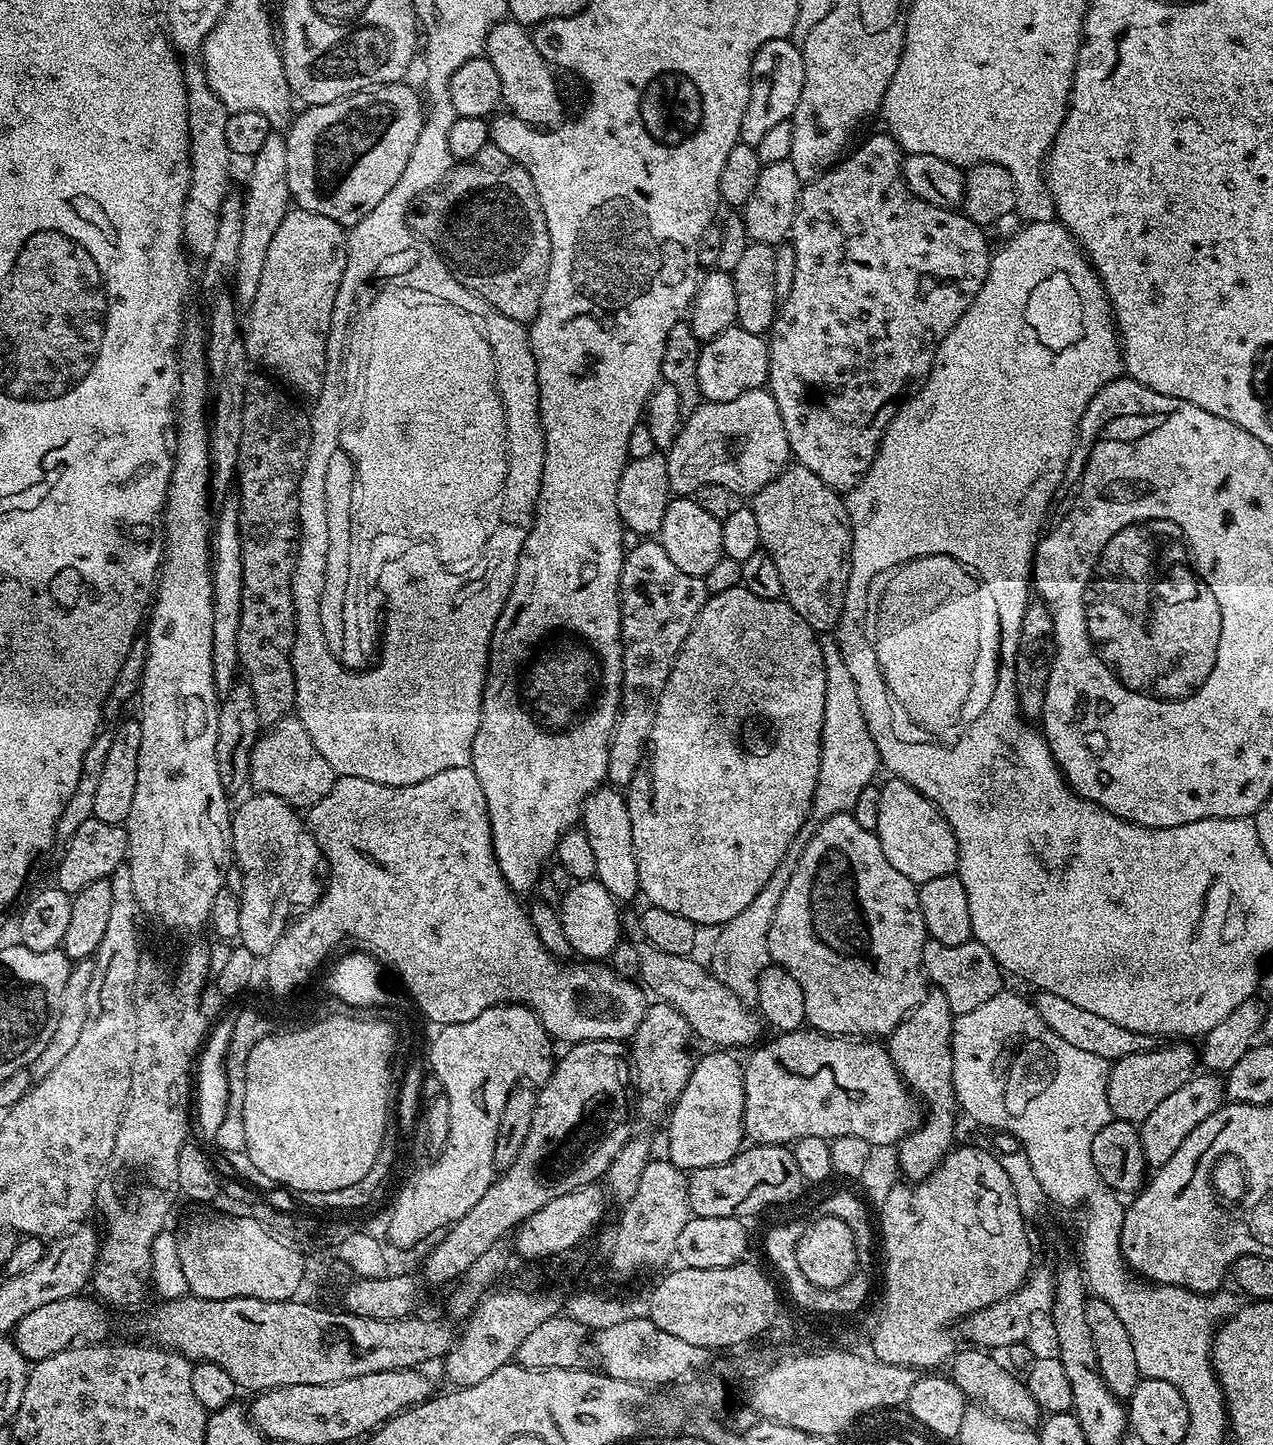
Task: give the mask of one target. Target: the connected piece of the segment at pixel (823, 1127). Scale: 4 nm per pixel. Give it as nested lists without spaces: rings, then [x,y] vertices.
[[[810,1027],[799,1028],[796,1032],[781,1032],[773,1035],[769,1044],[761,1043],[751,1049],[752,1057],[744,1064],[744,1135],[749,1141],[758,1144],[782,1144],[791,1145],[802,1138],[822,1138],[826,1141],[834,1141],[839,1136],[850,1138],[862,1138],[867,1144],[879,1146],[879,1144],[899,1145],[900,1141],[908,1135],[922,1119],[921,1109],[916,1106],[915,1097],[910,1093],[908,1086],[900,1079],[894,1062],[890,1058],[887,1047],[883,1043],[873,1042],[868,1038],[849,1038],[847,1036],[828,1036],[825,1032],[817,1032]]]

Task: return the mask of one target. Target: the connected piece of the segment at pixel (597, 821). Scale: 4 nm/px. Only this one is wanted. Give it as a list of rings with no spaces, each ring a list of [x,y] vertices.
[[[615,786],[595,788],[584,800],[582,827],[594,849],[595,879],[610,890],[617,902],[632,900],[640,892],[638,862],[634,858],[634,830],[630,830],[630,810],[625,793]]]

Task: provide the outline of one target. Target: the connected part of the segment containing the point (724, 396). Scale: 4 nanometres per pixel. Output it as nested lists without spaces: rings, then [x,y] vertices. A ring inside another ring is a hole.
[[[733,326],[722,330],[701,347],[698,358],[698,386],[705,401],[730,402],[746,390],[762,388],[768,382],[768,342],[761,334],[750,334]]]

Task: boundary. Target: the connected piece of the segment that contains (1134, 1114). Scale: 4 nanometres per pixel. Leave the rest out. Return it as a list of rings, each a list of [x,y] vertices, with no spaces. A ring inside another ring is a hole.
[[[1168,1042],[1163,1046],[1151,1048],[1142,1054],[1130,1054],[1126,1058],[1115,1061],[1108,1070],[1108,1101],[1113,1117],[1117,1120],[1141,1122],[1148,1114],[1153,1113],[1154,1106],[1164,1101],[1174,1090],[1185,1085],[1186,1081],[1198,1072],[1198,1052],[1188,1042]]]

